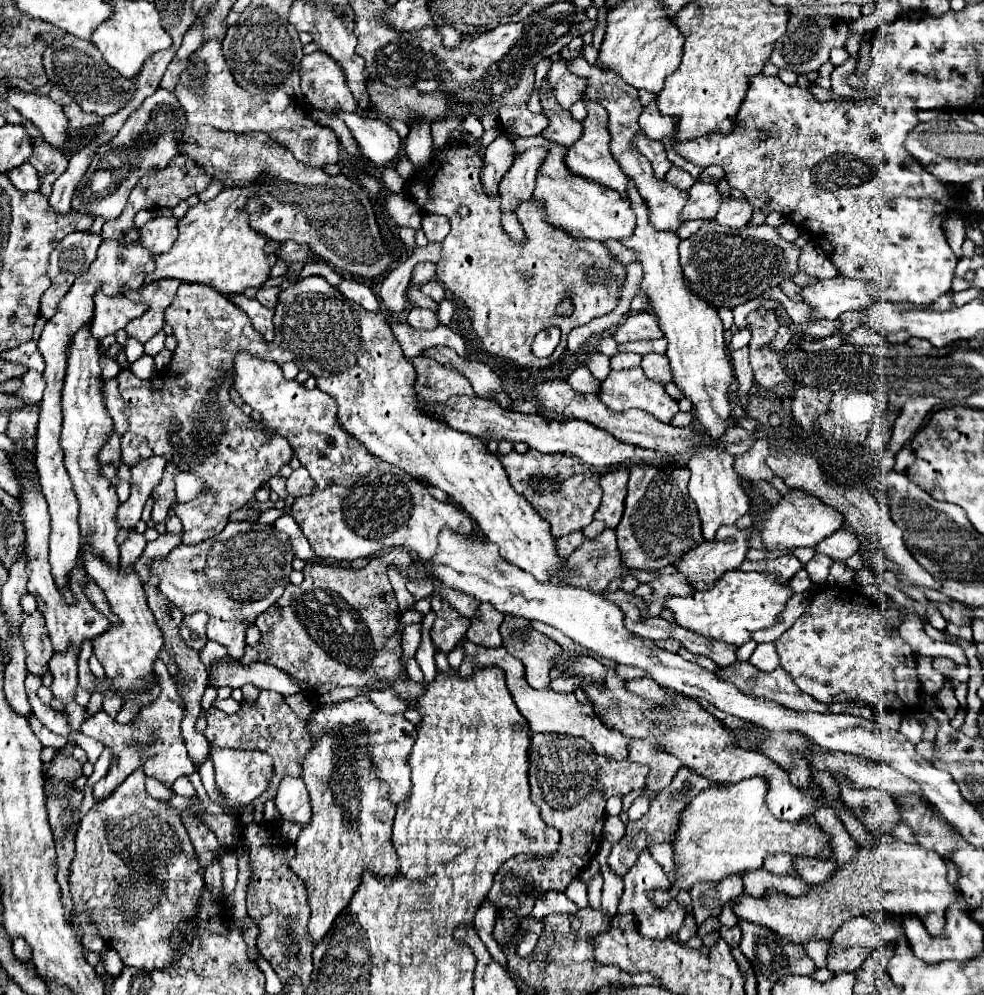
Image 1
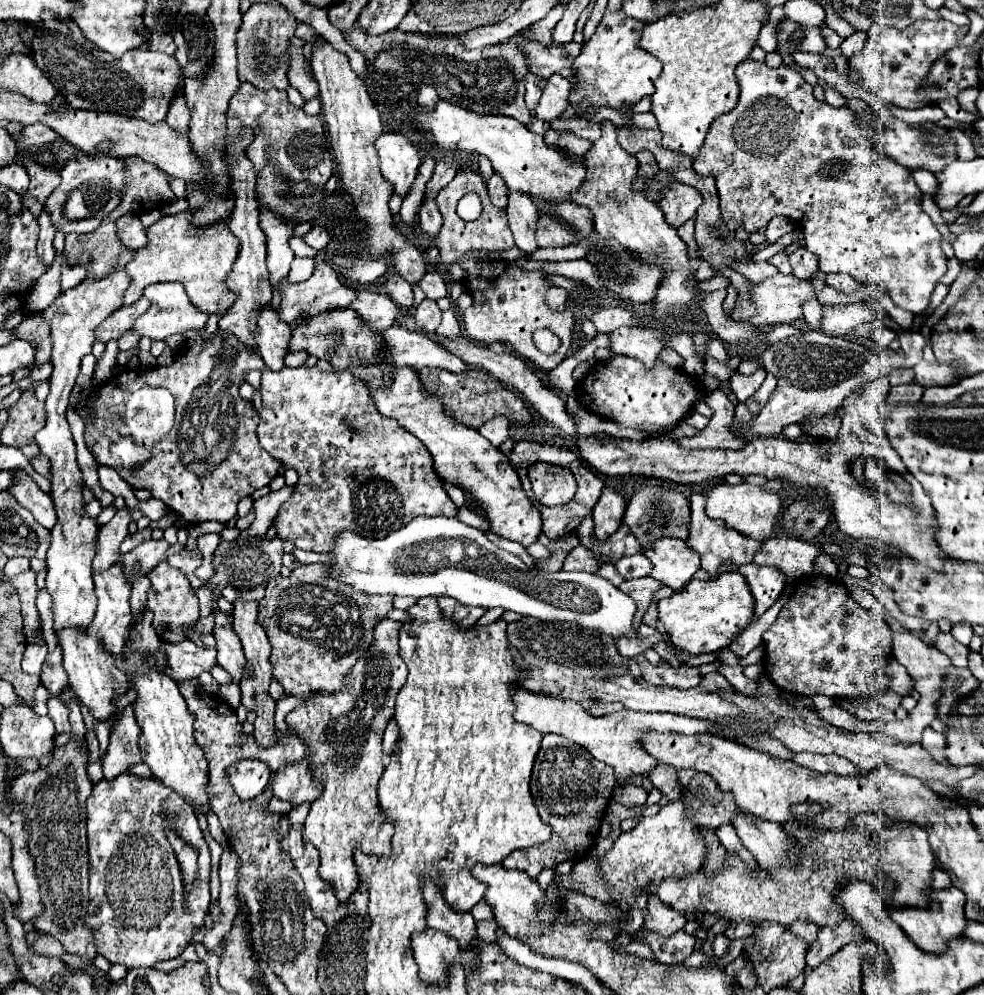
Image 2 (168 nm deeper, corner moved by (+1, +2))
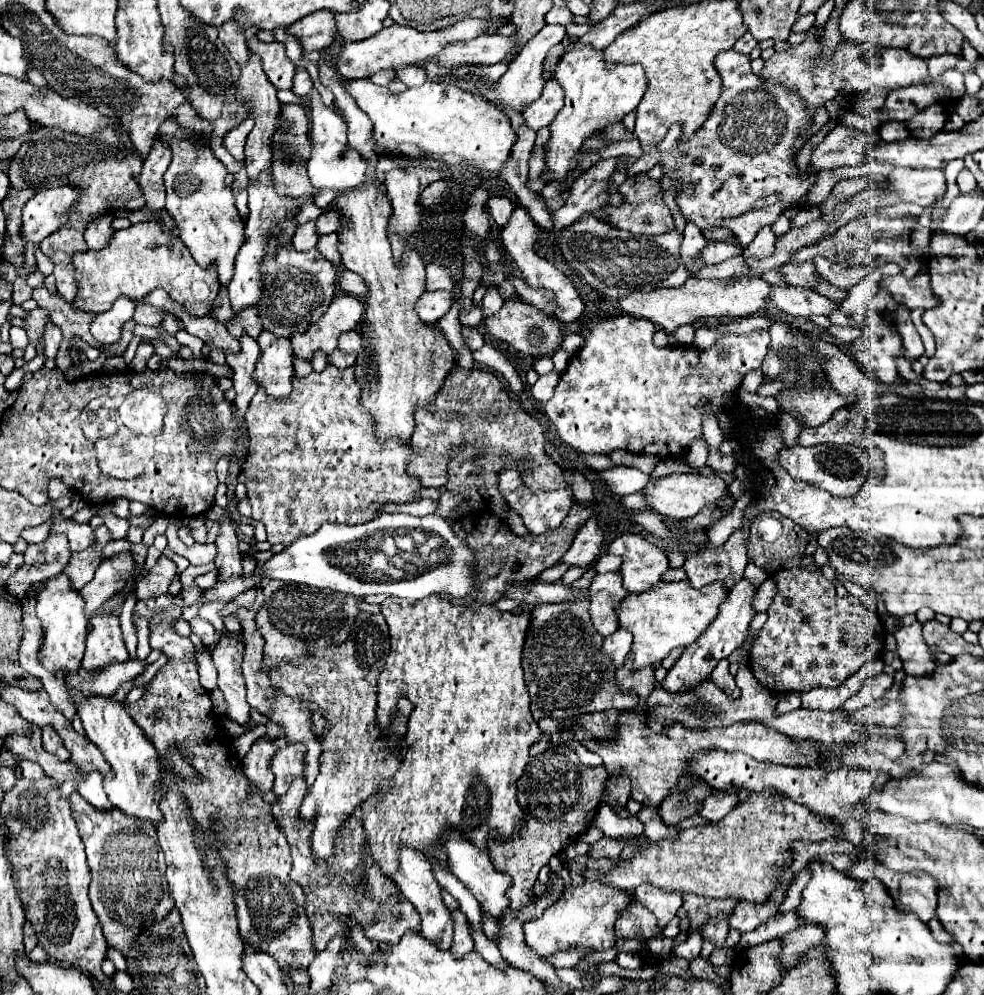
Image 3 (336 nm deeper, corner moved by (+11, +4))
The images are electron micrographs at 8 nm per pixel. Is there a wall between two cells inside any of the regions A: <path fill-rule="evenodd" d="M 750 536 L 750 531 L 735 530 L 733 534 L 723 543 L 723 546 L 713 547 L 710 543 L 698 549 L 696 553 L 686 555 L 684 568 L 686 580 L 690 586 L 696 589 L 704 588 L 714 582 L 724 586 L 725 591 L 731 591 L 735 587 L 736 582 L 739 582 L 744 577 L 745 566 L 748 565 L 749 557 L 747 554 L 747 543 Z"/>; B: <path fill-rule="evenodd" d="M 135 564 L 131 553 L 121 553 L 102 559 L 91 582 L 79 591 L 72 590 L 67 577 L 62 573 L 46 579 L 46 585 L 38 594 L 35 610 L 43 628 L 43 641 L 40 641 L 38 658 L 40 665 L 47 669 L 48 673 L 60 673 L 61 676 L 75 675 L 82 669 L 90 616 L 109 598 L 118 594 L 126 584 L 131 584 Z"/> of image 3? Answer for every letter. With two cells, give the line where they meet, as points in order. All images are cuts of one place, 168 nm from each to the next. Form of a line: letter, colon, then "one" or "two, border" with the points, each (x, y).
A: one
B: two, border (79, 591), (78, 593), (83, 599), (83, 612), (89, 617)

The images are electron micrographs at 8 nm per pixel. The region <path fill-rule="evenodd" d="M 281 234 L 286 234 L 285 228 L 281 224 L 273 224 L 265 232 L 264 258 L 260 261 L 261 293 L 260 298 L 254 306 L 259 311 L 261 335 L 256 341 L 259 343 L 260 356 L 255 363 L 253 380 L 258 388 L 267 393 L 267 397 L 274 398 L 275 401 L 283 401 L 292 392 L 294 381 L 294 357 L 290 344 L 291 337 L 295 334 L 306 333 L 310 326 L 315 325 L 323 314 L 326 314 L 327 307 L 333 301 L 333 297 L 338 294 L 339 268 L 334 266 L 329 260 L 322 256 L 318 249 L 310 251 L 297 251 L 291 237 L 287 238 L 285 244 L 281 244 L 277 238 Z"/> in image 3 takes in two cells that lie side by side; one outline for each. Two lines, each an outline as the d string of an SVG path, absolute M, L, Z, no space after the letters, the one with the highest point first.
M281 224L265 232L264 258L260 261L261 293L254 306L259 311L262 331L275 337L291 339L315 325L338 294L339 268L322 256L318 249L297 251L291 237L285 244L277 238L286 234Z
M265 331L256 339L260 356L255 363L253 380L258 388L275 401L283 401L292 392L294 381L294 357L290 339L275 337Z

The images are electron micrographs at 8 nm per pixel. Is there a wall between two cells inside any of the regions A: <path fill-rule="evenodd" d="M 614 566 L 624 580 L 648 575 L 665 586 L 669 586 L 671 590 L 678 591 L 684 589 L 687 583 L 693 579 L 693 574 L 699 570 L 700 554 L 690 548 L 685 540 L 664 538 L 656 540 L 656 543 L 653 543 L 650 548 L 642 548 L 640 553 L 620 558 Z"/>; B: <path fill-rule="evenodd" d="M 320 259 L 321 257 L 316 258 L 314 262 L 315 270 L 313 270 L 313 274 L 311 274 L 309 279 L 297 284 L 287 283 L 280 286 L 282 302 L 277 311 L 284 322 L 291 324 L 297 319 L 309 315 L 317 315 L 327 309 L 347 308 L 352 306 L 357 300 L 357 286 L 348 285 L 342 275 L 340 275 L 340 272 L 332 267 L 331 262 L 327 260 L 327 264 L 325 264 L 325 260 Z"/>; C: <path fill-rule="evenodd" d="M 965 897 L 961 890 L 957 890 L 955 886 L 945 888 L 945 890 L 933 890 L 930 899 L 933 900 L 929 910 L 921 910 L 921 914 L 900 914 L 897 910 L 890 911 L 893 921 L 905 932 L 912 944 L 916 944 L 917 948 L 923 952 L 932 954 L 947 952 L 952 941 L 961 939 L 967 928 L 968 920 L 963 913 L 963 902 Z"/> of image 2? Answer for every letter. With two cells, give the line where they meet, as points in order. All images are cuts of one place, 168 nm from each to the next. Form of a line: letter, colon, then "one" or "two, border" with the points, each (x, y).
A: two, border (641, 551), (652, 565), (650, 572), (647, 574)
B: one
C: one

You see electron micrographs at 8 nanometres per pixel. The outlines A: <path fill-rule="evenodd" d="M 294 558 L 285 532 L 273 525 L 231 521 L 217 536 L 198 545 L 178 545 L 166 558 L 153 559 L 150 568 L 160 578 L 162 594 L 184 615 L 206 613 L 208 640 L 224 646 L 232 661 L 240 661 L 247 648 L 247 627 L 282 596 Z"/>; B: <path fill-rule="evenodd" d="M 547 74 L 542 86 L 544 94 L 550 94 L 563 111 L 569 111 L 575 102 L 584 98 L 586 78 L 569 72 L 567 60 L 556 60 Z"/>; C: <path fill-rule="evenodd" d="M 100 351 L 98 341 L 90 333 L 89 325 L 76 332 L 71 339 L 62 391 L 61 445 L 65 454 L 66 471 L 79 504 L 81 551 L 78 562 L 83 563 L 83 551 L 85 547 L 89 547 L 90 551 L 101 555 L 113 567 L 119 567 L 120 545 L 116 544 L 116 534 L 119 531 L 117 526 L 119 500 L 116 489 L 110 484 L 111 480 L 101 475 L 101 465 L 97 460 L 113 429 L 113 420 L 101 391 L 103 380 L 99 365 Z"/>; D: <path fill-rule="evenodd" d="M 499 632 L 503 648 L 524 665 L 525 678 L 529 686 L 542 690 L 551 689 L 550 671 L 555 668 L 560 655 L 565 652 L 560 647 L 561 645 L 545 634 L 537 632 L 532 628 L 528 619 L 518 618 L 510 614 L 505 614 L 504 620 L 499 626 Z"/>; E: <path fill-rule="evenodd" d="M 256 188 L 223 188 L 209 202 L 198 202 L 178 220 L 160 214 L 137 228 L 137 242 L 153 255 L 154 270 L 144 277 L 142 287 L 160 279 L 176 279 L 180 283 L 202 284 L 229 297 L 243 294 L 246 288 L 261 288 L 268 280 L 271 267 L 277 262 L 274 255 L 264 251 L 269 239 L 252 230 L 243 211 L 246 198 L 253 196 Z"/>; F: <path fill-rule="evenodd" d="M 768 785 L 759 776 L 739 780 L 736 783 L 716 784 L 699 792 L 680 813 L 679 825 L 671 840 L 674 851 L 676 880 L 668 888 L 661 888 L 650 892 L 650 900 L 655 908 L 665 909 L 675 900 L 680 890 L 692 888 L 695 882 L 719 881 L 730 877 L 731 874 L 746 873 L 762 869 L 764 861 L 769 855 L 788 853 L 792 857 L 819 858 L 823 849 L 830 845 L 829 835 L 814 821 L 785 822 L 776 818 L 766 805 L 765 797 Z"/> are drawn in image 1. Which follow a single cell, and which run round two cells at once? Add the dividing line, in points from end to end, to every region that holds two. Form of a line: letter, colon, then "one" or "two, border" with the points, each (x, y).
A: one
B: one
C: one
D: one
E: two, border (177, 221), (175, 223), (177, 236), (169, 250), (153, 255)
F: one

